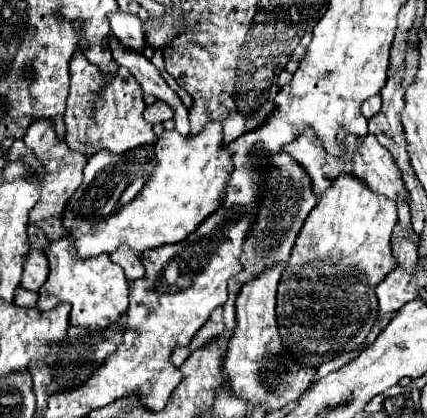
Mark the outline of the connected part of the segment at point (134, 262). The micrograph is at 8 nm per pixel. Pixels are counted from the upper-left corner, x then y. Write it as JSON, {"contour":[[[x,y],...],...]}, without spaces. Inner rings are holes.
{"contour":[[[119,248],[119,252],[117,252],[117,260],[113,260],[113,262],[119,264],[119,266],[125,270],[127,280],[143,278],[143,274],[145,274],[145,268],[143,268],[139,256],[131,256],[131,254],[127,252],[127,248]]]}

